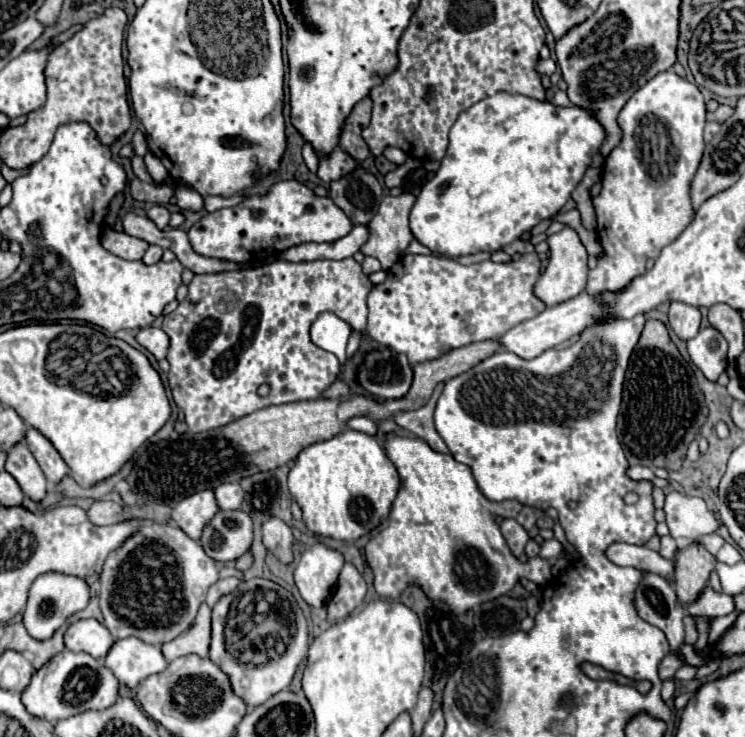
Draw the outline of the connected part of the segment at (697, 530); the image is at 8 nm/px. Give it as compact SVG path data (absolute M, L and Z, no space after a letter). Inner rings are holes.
M680 492L666 494L664 502L666 524L672 538L698 540L704 534L712 534L718 528L718 520L708 510L702 498L686 496Z

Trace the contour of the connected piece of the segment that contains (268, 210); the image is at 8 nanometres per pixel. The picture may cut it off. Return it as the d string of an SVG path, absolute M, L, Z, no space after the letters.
M284 180L274 184L266 196L250 196L244 202L240 202L234 208L222 208L212 214L202 216L190 230L190 244L192 248L202 256L232 260L232 262L250 262L254 258L270 258L272 254L278 254L290 246L304 244L304 242L334 242L342 236L346 236L352 230L350 218L330 200L330 196L316 196L308 186L296 182L296 180Z

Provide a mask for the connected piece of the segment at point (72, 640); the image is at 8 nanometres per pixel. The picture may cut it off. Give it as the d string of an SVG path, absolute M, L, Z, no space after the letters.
M86 618L68 626L64 634L64 644L72 652L88 652L94 658L104 658L114 644L114 638L102 622Z

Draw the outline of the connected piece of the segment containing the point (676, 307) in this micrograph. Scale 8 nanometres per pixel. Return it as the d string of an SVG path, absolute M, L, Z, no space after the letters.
M684 302L670 304L668 320L670 320L670 328L674 330L674 334L684 342L692 340L700 330L700 310Z

